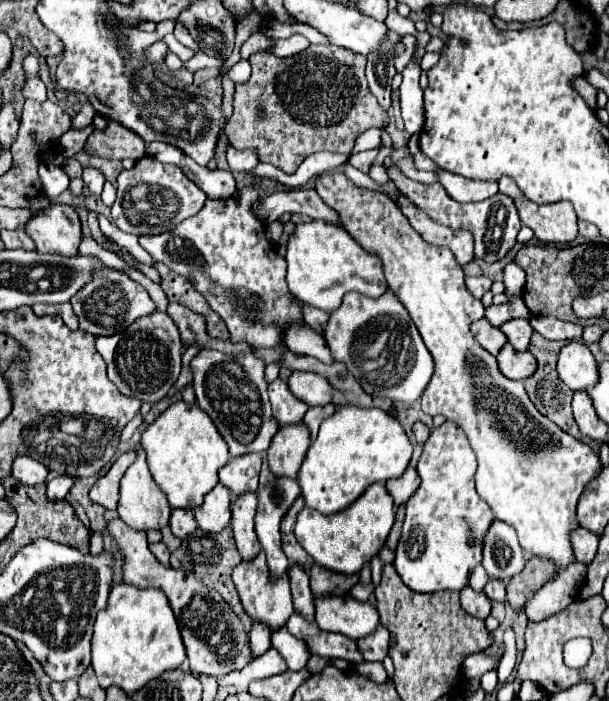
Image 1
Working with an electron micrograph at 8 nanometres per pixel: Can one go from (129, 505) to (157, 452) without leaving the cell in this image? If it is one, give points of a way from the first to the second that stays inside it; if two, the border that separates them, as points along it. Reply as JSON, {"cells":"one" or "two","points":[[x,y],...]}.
{"cells":"two","points":[[141,443],[145,448],[152,478],[164,491],[173,509]]}

